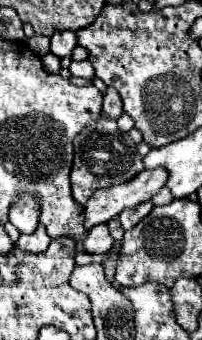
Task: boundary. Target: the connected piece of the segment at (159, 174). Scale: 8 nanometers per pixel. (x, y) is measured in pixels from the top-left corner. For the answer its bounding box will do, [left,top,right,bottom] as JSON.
[85,167,169,229]

